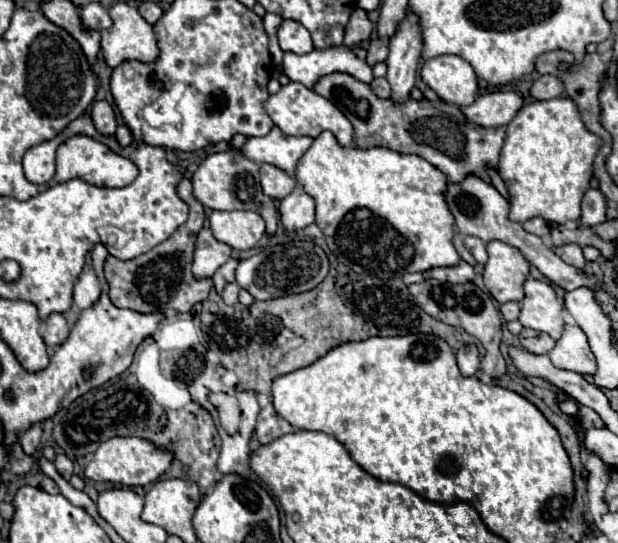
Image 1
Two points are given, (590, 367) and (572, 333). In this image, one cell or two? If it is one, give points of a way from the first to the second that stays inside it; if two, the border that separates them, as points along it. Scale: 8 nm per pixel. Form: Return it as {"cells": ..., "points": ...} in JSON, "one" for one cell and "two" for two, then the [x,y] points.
{"cells":"one","points":[[575,351]]}

